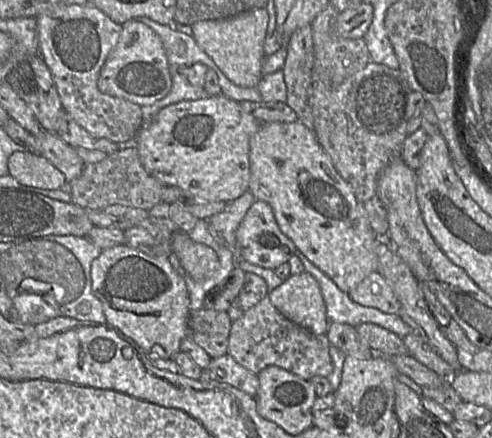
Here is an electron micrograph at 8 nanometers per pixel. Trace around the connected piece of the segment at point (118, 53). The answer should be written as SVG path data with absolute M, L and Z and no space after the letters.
M134 19L124 23L117 45L108 56L98 78L99 90L141 107L151 106L165 98L172 87L172 77L164 46L155 32Z

